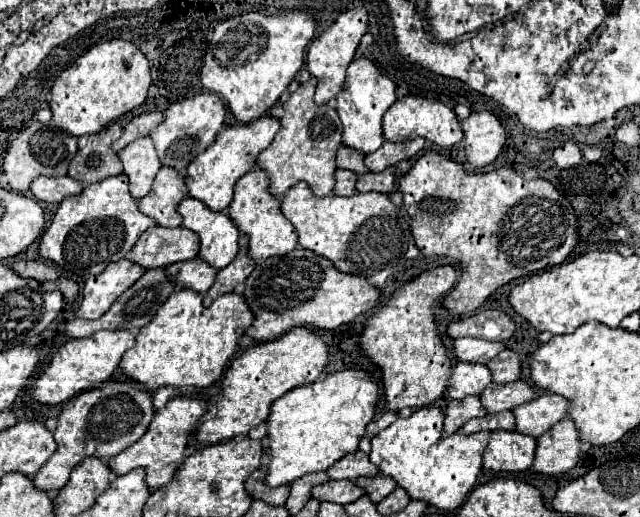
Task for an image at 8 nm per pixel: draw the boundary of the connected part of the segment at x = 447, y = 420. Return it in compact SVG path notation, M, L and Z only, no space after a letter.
M468 396L462 400L450 400L448 406L444 408L444 436L454 434L456 430L460 430L460 426L464 422L468 422L470 418L480 418L484 416L484 408L480 404L478 396Z

